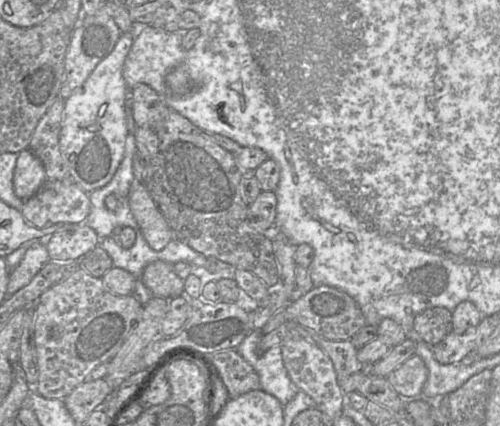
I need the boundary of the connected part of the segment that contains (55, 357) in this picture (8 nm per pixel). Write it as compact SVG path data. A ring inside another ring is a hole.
M80 268L73 272L65 280L51 286L45 292L43 292L36 302L35 310L35 345L37 352L37 362L39 368L39 377L36 384L36 392L41 396L49 399L64 399L67 397L77 386L82 384L87 376L101 363L110 361L119 351L129 334L139 321L143 305L133 295L119 296L110 292L102 281L102 278L94 277L83 268Z

